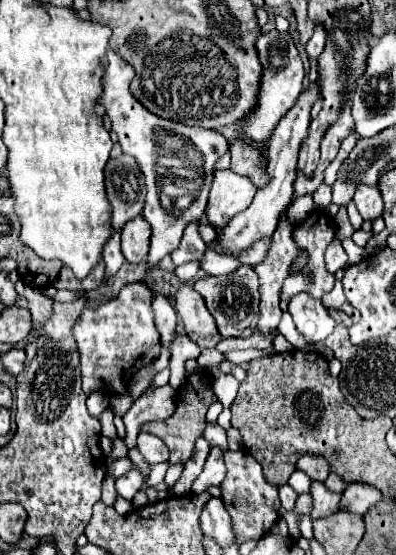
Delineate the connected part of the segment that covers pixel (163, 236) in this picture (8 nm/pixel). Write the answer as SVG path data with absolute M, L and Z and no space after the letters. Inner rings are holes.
M109 50L107 64L103 66L103 80L101 80L103 92L97 104L105 108L107 118L111 120L111 128L119 136L119 144L123 152L129 156L135 156L137 164L141 166L145 174L147 194L145 194L143 218L151 224L151 230L153 230L151 250L149 250L149 260L147 260L147 264L151 266L159 262L163 256L171 254L179 246L185 224L191 224L193 220L199 220L203 216L205 206L207 206L207 196L211 190L211 182L213 182L213 174L215 174L215 162L225 152L229 152L229 142L225 140L223 134L215 130L185 126L179 122L153 116L147 108L143 108L143 104L139 104L137 98L133 98L131 88L129 88L131 80L133 80L133 66L121 60L117 52ZM161 128L165 128L165 132L177 132L177 136L169 136L169 134L157 136ZM181 140L189 140L193 144L193 150L189 144L189 156L187 152L183 152L185 144ZM187 162L191 162L191 172L189 172L191 180L187 180Z

